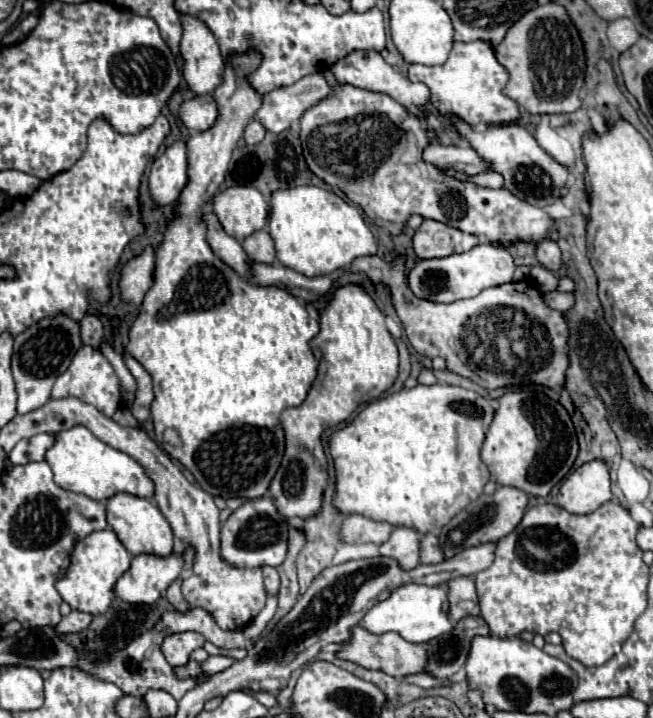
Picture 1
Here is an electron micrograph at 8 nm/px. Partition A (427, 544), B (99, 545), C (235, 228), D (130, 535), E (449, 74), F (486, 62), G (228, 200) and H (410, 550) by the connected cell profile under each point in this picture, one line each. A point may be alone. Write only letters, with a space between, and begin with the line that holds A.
A
B
C G
D
E F
H

